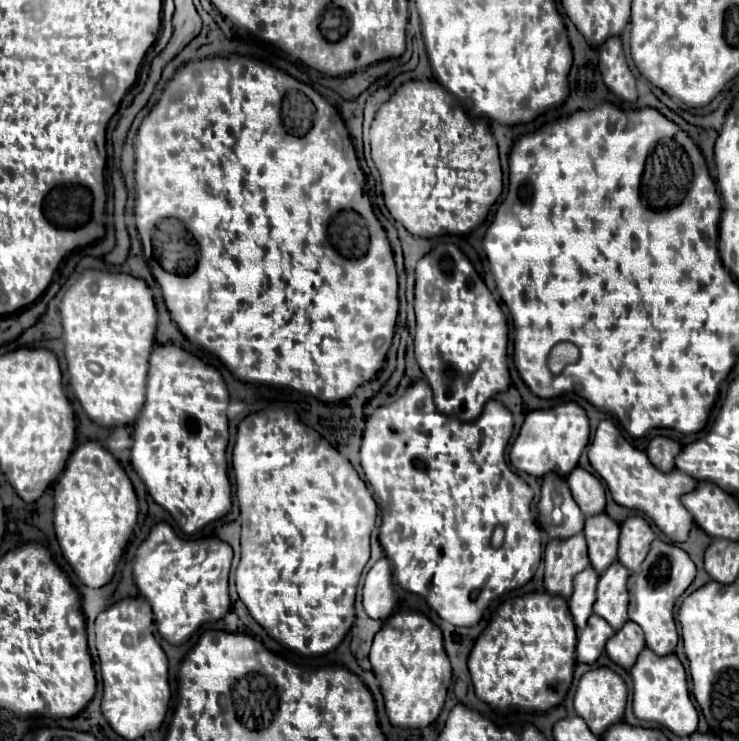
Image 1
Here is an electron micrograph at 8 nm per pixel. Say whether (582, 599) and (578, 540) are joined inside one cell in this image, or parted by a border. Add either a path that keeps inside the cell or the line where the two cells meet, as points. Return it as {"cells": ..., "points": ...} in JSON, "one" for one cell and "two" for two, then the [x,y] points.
{"cells":"two","points":[[568,599],[571,597],[571,594],[573,593],[573,578],[579,572],[582,572],[585,568],[588,568],[590,565]]}

